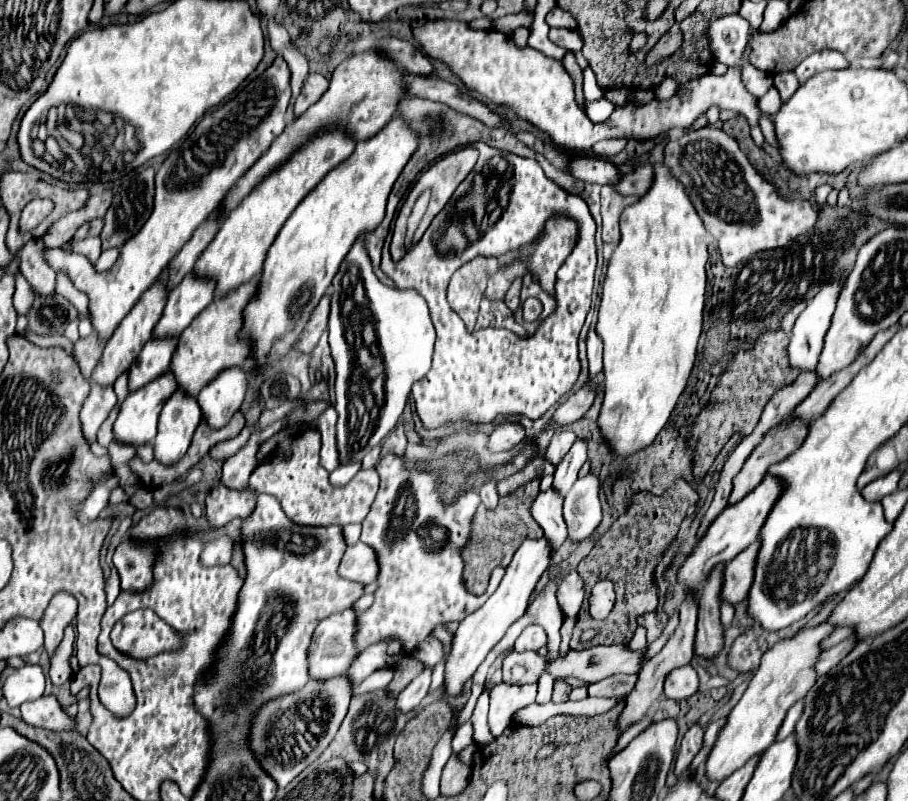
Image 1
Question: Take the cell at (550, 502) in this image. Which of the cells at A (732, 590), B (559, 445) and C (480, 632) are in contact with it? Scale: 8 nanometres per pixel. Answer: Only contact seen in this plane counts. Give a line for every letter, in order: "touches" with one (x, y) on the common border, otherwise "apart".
A: apart
B: apart
C: touches (549, 542)

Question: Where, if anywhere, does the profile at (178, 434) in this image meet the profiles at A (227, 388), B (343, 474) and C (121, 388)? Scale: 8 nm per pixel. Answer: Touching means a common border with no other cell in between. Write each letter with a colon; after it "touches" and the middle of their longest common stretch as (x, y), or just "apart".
A: touches (199, 406)
B: apart
C: apart

